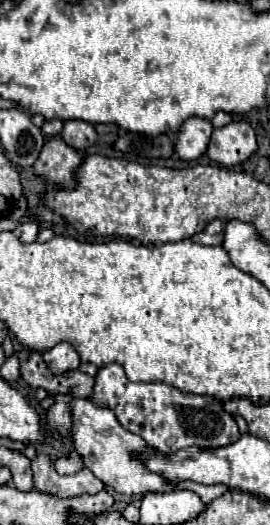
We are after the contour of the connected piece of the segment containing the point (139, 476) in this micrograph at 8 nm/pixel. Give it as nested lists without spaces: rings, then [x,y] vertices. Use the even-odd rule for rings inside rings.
[[[73,398],[69,402],[69,412],[71,412],[71,434],[73,434],[75,450],[83,458],[83,464],[103,484],[109,484],[111,488],[115,488],[121,494],[131,496],[131,494],[147,494],[147,492],[165,492],[165,490],[173,490],[173,488],[187,488],[187,490],[197,492],[205,504],[211,504],[215,498],[219,498],[221,494],[225,494],[229,490],[223,484],[201,486],[195,482],[179,482],[177,486],[173,486],[169,482],[161,482],[161,478],[157,478],[157,474],[149,474],[149,470],[145,470],[145,466],[141,466],[141,462],[133,462],[133,458],[129,458],[129,450],[145,450],[147,444],[141,436],[127,432],[109,408],[101,408],[101,406],[93,404],[91,400],[85,400],[85,398]]]

